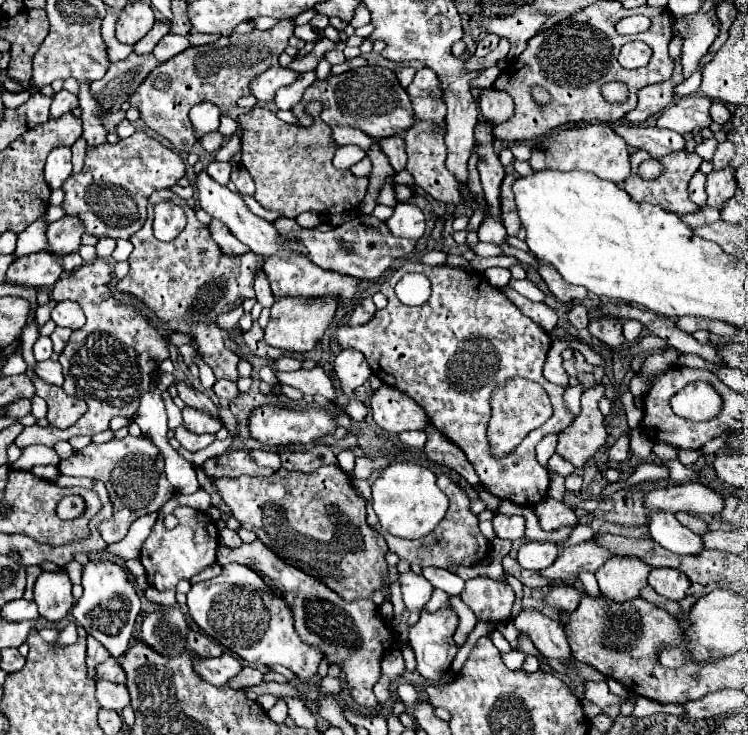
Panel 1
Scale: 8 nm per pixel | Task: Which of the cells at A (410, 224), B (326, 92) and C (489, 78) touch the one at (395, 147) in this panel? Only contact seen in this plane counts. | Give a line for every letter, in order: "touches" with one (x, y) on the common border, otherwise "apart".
A: apart
B: touches (389, 135)
C: apart

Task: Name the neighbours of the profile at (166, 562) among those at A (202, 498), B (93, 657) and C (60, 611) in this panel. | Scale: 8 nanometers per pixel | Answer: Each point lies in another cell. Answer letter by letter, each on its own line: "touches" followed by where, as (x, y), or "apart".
A: touches (189, 506)
B: apart
C: apart

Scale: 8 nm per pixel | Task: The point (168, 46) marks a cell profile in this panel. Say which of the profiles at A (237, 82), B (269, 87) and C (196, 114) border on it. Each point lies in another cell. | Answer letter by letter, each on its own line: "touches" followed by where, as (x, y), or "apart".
A: touches (176, 55)
B: apart
C: apart

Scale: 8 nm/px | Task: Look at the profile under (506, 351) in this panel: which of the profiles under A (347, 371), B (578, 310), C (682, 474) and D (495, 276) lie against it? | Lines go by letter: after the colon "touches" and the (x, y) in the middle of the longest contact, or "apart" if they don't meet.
A: touches (362, 355)
B: apart
C: apart
D: touches (490, 282)

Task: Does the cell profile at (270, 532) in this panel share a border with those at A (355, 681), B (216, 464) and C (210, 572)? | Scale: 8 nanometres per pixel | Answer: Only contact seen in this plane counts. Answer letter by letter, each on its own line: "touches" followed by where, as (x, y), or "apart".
A: touches (310, 574)
B: touches (242, 475)
C: apart

